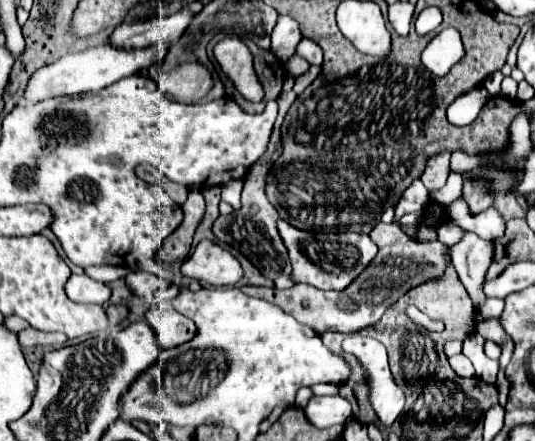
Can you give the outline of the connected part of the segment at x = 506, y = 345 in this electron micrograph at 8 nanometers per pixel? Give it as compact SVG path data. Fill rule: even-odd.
M490 319L486 323L478 323L476 333L480 333L482 337L486 337L486 339L490 339L490 341L494 341L494 343L498 343L502 347L502 355L500 355L498 363L500 363L500 369L506 369L506 365L508 365L508 361L512 357L512 347L514 345L512 345L512 339L500 327L498 319Z

